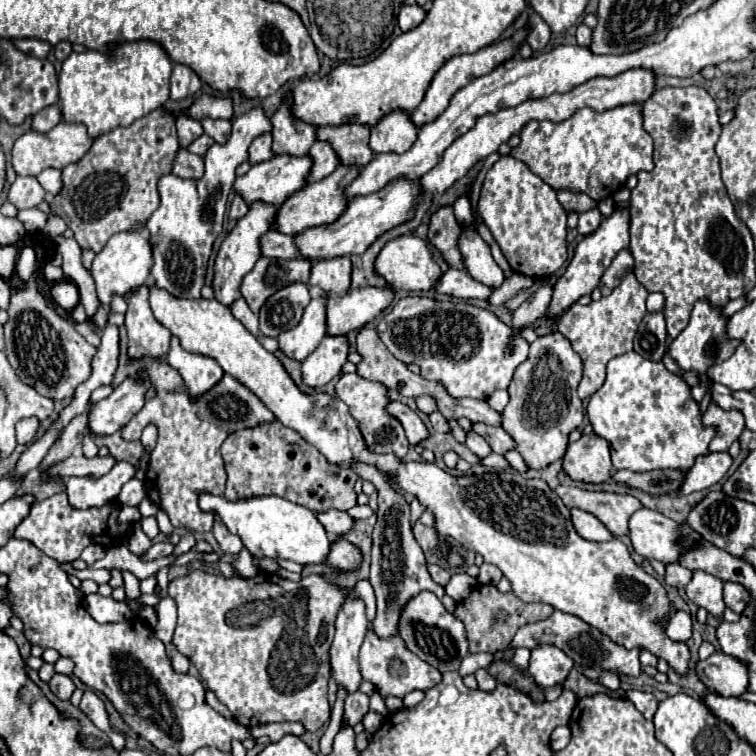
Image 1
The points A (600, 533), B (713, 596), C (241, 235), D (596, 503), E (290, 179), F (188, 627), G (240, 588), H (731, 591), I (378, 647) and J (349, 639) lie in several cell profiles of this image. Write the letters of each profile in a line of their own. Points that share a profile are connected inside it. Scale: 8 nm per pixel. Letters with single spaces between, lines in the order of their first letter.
A
B
C
D
E
F G
H
I
J

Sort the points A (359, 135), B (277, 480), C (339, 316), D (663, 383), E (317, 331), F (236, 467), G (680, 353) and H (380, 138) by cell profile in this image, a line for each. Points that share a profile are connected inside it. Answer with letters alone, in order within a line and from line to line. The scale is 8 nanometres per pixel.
A
B F
C
D
E
G
H

